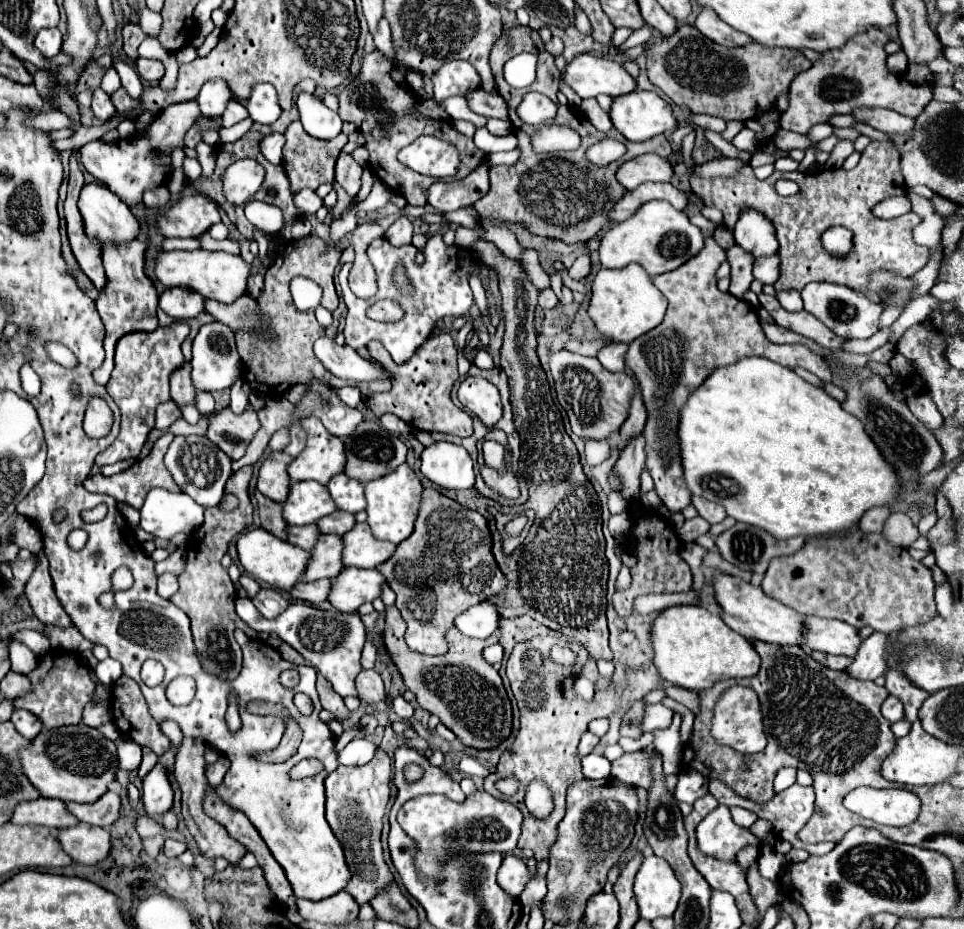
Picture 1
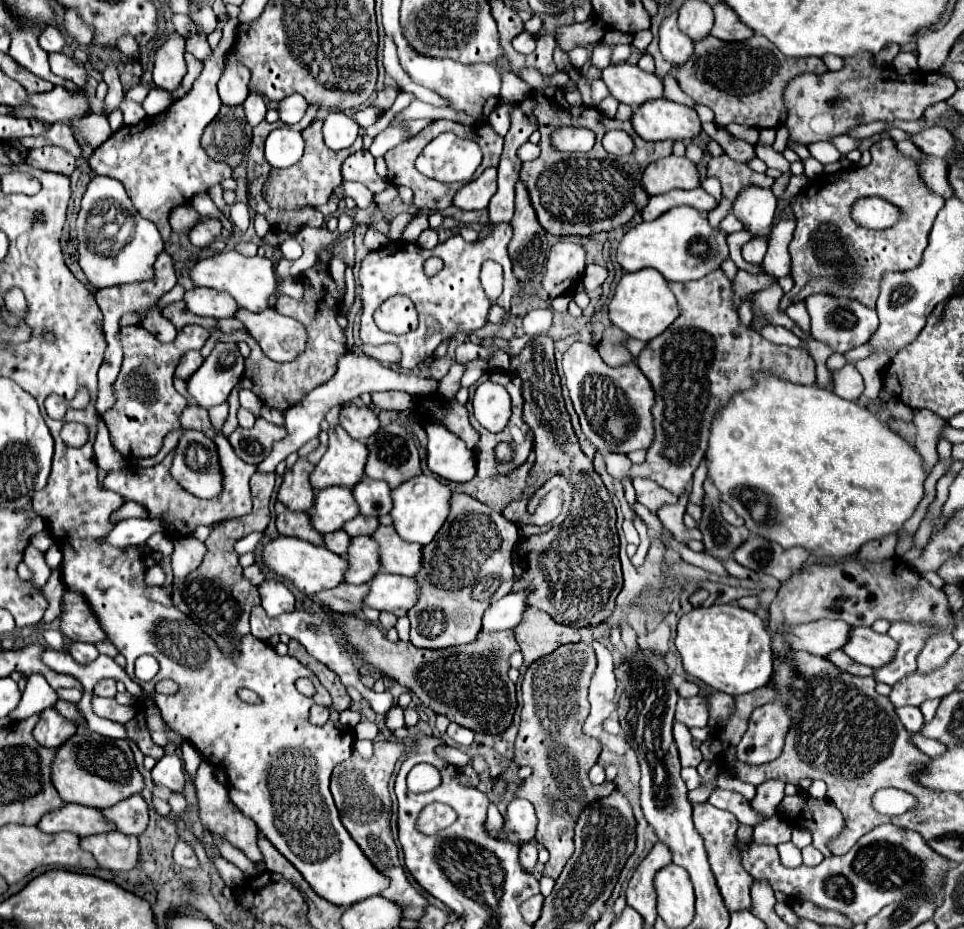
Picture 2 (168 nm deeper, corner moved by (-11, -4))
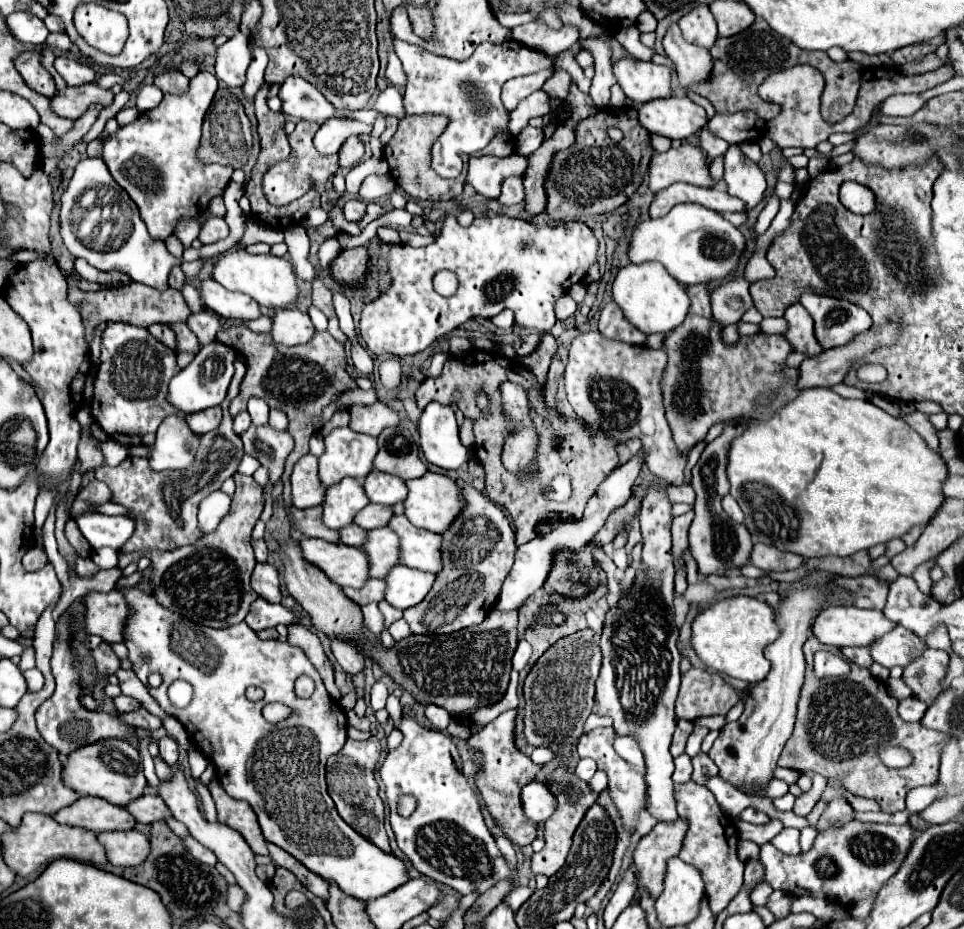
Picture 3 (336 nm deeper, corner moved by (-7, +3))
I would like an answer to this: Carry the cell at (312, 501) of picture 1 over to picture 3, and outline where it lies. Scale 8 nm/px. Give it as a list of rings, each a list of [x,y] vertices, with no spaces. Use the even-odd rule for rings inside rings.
[[[344,478],[342,482],[326,488],[324,508],[324,524],[332,530],[340,530],[348,526],[354,516],[368,504],[368,496],[358,480]]]

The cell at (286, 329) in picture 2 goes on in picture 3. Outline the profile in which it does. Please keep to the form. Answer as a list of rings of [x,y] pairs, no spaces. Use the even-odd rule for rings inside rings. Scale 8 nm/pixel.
[[[298,308],[276,310],[272,320],[274,320],[274,326],[272,326],[274,342],[284,344],[284,346],[306,344],[316,332],[310,316],[300,312]]]

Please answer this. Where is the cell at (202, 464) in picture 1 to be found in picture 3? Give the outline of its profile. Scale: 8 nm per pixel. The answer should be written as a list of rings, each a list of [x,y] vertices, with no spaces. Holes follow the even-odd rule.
[[[168,416],[158,428],[156,442],[150,446],[148,462],[150,462],[152,470],[188,470],[194,462],[196,450],[198,450],[198,438],[190,430],[186,420],[180,416]]]

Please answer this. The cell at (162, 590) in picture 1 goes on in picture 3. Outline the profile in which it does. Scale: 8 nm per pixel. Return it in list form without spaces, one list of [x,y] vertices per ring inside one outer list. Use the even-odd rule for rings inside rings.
[[[212,492],[210,496],[206,496],[200,502],[198,522],[200,522],[200,528],[204,530],[204,534],[212,532],[218,526],[218,522],[230,510],[230,502],[232,502],[232,498],[228,494],[224,494],[224,492]]]

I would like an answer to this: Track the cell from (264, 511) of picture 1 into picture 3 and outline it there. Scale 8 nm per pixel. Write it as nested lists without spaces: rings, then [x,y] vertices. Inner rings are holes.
[[[314,506],[314,508],[306,508],[306,510],[292,508],[292,526],[306,536],[324,538],[328,542],[340,542],[338,532],[330,530],[322,524],[322,506]]]

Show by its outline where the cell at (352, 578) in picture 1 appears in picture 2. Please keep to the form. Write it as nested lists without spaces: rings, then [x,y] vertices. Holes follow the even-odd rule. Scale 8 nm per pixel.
[[[378,573],[370,581],[370,591],[362,601],[364,607],[372,607],[378,611],[390,611],[396,617],[406,615],[406,611],[416,603],[416,583],[412,577]]]

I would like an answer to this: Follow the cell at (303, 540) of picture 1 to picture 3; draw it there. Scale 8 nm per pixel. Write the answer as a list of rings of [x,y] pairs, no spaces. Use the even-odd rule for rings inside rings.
[[[350,524],[350,526],[340,530],[340,540],[346,546],[362,546],[366,542],[366,534],[368,532],[364,528],[358,528],[356,524]]]

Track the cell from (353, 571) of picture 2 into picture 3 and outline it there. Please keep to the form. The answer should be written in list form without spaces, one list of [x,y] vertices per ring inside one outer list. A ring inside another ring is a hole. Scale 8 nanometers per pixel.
[[[388,526],[370,530],[364,550],[370,560],[370,578],[386,578],[386,572],[398,564],[398,536]]]

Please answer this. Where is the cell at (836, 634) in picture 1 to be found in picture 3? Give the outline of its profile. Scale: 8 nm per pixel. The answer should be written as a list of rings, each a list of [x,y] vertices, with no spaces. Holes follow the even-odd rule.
[[[896,626],[892,632],[884,634],[880,640],[876,640],[870,646],[872,658],[874,662],[886,666],[886,668],[894,668],[894,666],[906,666],[912,660],[916,660],[918,656],[922,656],[922,652],[928,646],[908,628]]]

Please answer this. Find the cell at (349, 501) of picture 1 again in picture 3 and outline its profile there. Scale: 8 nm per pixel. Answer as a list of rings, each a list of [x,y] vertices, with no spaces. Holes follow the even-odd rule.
[[[372,470],[364,478],[364,490],[370,496],[370,502],[376,504],[396,504],[406,498],[406,484],[402,478],[388,474],[388,472],[378,472]]]

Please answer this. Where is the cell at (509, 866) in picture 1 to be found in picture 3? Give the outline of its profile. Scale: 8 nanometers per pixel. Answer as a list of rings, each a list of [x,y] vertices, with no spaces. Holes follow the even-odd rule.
[[[506,710],[502,712],[496,720],[486,724],[480,732],[472,734],[466,744],[470,750],[474,750],[480,756],[480,768],[474,774],[476,788],[480,790],[480,796],[494,818],[496,826],[504,832],[504,836],[516,844],[516,846],[526,846],[536,838],[538,826],[532,820],[526,820],[526,814],[522,812],[522,800],[520,800],[520,790],[536,778],[536,774],[542,770],[542,764],[534,764],[530,756],[522,754],[516,744],[514,744],[514,720],[516,720],[516,710]]]

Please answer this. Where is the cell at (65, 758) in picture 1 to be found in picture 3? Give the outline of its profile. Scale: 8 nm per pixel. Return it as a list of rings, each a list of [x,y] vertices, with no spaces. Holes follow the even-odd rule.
[[[102,740],[84,748],[78,748],[64,758],[64,780],[80,796],[98,796],[112,804],[126,806],[146,790],[146,778],[138,750],[124,740]]]

